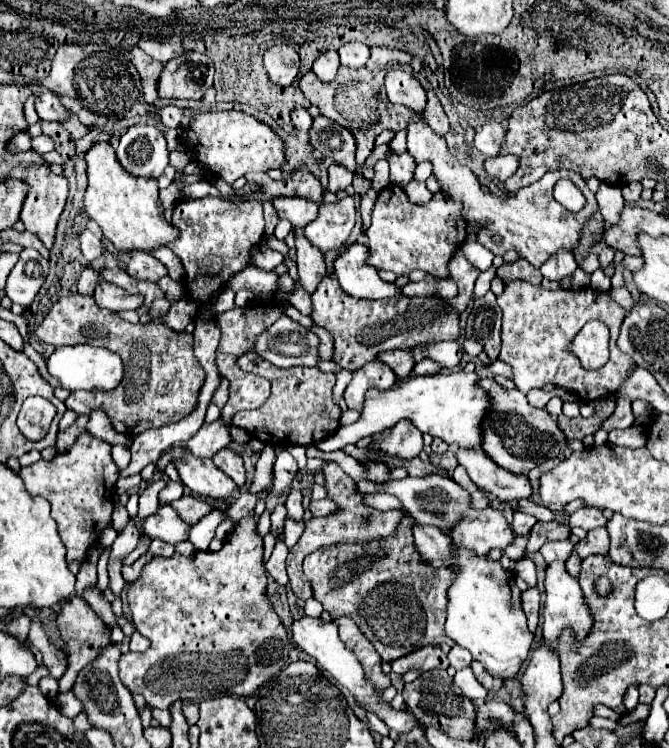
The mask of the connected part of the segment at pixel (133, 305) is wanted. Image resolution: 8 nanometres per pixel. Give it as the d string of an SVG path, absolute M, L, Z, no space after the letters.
M99 278L97 282L93 298L101 308L107 310L137 310L143 304L141 296L131 296L123 288L117 288L103 278Z

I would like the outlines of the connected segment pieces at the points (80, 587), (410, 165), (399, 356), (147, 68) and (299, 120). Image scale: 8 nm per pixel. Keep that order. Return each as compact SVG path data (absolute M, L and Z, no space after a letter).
M83 562L81 564L81 568L79 568L79 574L77 574L77 584L75 584L75 590L77 590L77 594L81 596L81 592L87 588L87 586L91 586L91 584L95 584L97 582L97 568L95 568L95 564L91 564L91 562Z
M391 154L388 157L389 166L391 166L391 182L397 186L407 186L413 180L413 170L415 170L415 162L411 160L411 156L405 154Z
M391 350L391 352L381 352L377 356L379 362L387 364L399 378L405 378L411 374L413 370L413 360L411 360L411 354L407 350Z
M133 48L133 52L129 54L129 60L139 70L141 79L157 80L163 72L163 64L147 56L141 48Z
M299 108L299 110L293 110L291 112L291 120L293 120L293 126L301 132L309 132L309 128L313 126L313 118L307 114L305 108Z

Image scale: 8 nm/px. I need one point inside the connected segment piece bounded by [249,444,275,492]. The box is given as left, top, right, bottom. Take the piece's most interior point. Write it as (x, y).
(264, 472)

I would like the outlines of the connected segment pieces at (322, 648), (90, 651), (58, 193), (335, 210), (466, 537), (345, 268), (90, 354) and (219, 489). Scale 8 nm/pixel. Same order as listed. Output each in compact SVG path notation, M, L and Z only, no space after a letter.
M301 616L297 620L293 620L291 624L291 636L293 640L299 644L301 650L305 650L323 670L327 670L333 678L337 678L345 688L349 688L349 692L355 696L355 700L369 712L377 714L391 730L395 732L409 732L413 726L415 726L415 718L411 718L409 714L405 712L395 712L389 708L389 704L383 704L381 702L381 694L375 694L375 690L371 688L371 682L365 680L363 676L363 670L361 670L361 664L359 660L355 658L355 654L345 648L339 640L339 634L337 634L337 626L335 622L325 622L321 618L309 618L309 616Z
M73 596L71 600L67 600L67 604L61 608L59 612L59 618L57 618L57 626L61 630L61 638L67 642L67 656L69 656L69 668L65 672L65 676L59 680L59 694L65 694L71 690L73 686L73 680L77 678L79 670L85 668L93 658L97 658L101 654L101 650L105 646L111 644L111 628L107 628L107 624L89 608L89 604L79 598L79 596Z
M49 166L19 168L19 172L13 172L9 178L19 178L19 180L29 184L29 192L27 192L27 198L25 198L23 210L21 210L21 222L25 224L25 230L33 232L47 248L53 248L57 224L59 224L59 218L61 218L61 212L63 212L63 206L65 206L67 194L69 194L67 178L65 176L55 176L49 170Z
M353 186L345 190L347 196L341 198L337 204L321 204L319 216L307 224L305 238L325 252L339 252L355 224L355 206L353 206Z
M483 508L467 512L467 516L451 530L451 538L473 550L477 556L487 556L493 548L505 550L515 540L515 534L501 512Z
M351 244L345 254L341 252L335 260L335 276L341 284L341 288L349 294L349 296L355 296L355 298L395 298L399 300L401 298L401 286L397 286L395 282L385 282L379 278L379 272L367 262L369 258L369 248L363 246L363 244Z
M89 344L79 346L59 346L47 360L47 370L53 378L59 380L59 384L71 392L75 390L111 390L121 382L123 376L123 362L121 358L107 350L97 348Z
M189 454L185 460L175 460L175 468L183 484L191 488L195 496L219 502L229 500L239 490L239 486L225 472L219 472L211 460L195 460Z

